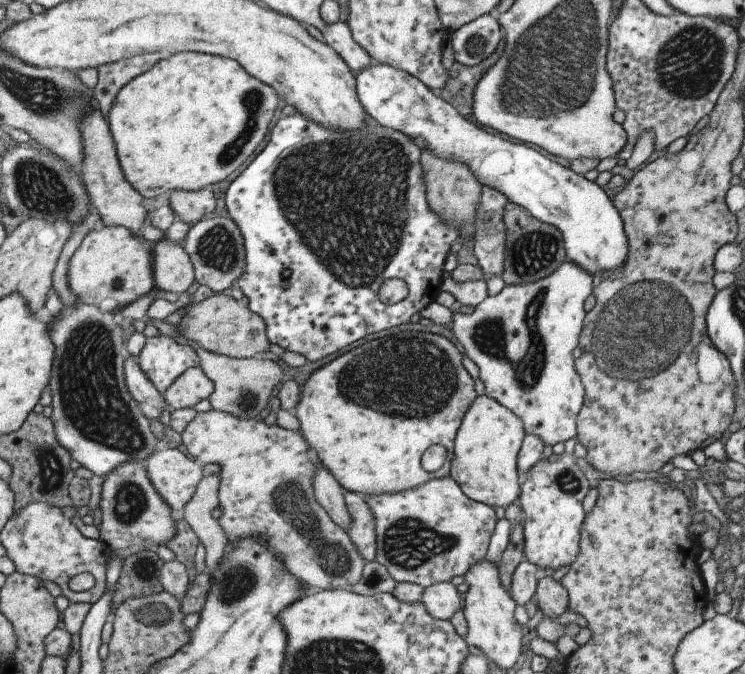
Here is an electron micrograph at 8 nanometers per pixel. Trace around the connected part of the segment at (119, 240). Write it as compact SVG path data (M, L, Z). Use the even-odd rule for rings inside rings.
M104 226L85 233L67 264L67 288L84 305L96 305L105 298L126 306L147 294L154 286L151 274L151 251L138 236L122 226Z

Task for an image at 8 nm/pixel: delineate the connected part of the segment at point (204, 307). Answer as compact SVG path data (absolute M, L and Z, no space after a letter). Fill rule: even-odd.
M213 293L202 301L191 302L180 309L183 309L184 314L180 322L175 324L175 330L180 337L194 342L207 352L241 359L255 356L269 348L263 320L253 314L243 301L237 302L228 295Z

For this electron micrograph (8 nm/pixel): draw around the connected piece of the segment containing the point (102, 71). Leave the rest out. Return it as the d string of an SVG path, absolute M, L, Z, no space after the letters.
M143 53L103 64L96 68L97 82L92 88L92 95L101 116L106 121L111 102L113 102L113 98L115 98L115 94L117 94L121 86L149 70L159 62L161 57L159 53Z

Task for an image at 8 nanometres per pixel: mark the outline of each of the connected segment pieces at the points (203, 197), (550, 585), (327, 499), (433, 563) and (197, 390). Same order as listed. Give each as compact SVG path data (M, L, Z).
M207 188L197 191L170 191L168 206L175 220L192 225L215 210L215 198Z
M545 576L537 581L534 602L543 616L557 621L557 618L567 612L567 592L559 581L551 576Z
M317 460L315 461L315 478L313 478L313 496L319 506L325 510L327 516L343 530L347 532L351 520L344 503L342 486L327 472L326 468Z
M451 477L431 478L430 481L427 480L427 482L419 484L419 486L411 488L411 490L403 490L403 492L371 494L371 496L369 496L369 494L367 494L367 496L365 496L365 494L360 495L363 497L363 500L365 500L365 504L367 504L371 516L373 516L373 520L375 520L375 561L385 567L387 574L389 574L395 582L411 582L424 589L427 588L427 586L431 586L431 584L437 584L437 582L449 583L451 578L463 576L475 562L479 562L479 560L485 558L485 551L487 550L487 544L489 544L489 536L491 536L491 532L493 532L493 528L495 528L495 512L489 505L481 504L467 498L459 486L453 482Z
M199 366L184 370L163 394L169 410L192 407L213 392L213 384Z

